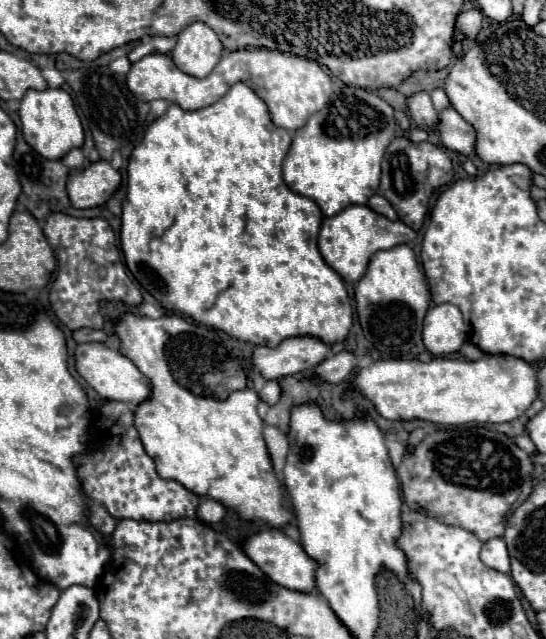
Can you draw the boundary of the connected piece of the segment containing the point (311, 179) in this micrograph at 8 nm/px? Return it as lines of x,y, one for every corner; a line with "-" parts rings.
344,86
342,90
332,94
330,102
320,112
310,116
304,128
296,130
290,152
284,160
284,182
294,192
312,198
322,208
324,216
334,216
350,204
366,204
380,184
382,156
394,132
396,132
396,120
394,120
394,110
388,102
384,102
370,90

